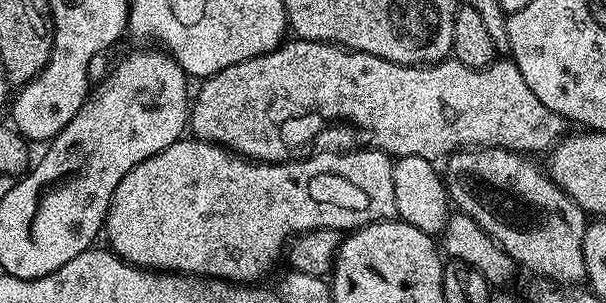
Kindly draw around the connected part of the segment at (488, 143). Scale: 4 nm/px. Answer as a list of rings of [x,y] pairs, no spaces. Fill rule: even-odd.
[[[292,38],[284,41],[278,47],[274,47],[269,53],[258,55],[252,59],[241,61],[237,65],[229,65],[221,69],[215,75],[206,76],[199,87],[199,92],[194,92],[193,102],[189,107],[189,131],[196,139],[203,139],[206,143],[217,143],[220,147],[226,147],[243,158],[261,163],[286,163],[298,156],[299,151],[306,143],[311,143],[323,131],[323,123],[339,123],[344,119],[352,123],[361,134],[367,138],[368,148],[384,151],[386,155],[398,157],[408,155],[409,157],[425,157],[432,161],[442,160],[451,154],[452,151],[460,149],[474,149],[477,147],[504,147],[506,151],[517,151],[520,153],[532,153],[531,151],[550,152],[555,144],[568,134],[569,123],[562,115],[553,113],[541,101],[537,101],[537,93],[525,85],[525,77],[521,77],[521,69],[517,69],[514,61],[507,57],[496,58],[494,63],[488,67],[466,67],[461,65],[453,57],[448,57],[442,63],[428,63],[426,65],[408,65],[405,63],[394,63],[388,59],[382,59],[376,55],[370,55],[364,51],[349,51],[346,47],[340,47],[334,43],[318,43],[308,39]]]

